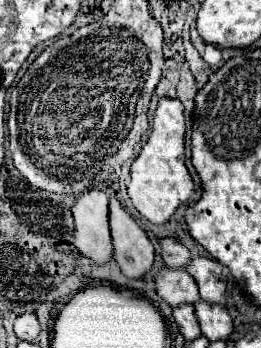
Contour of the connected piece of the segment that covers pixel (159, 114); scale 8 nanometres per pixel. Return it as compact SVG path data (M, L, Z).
M161 98L155 110L151 134L131 166L131 180L127 184L127 192L137 212L155 226L167 224L177 208L193 198L195 184L185 166L185 118L183 104L179 100Z

